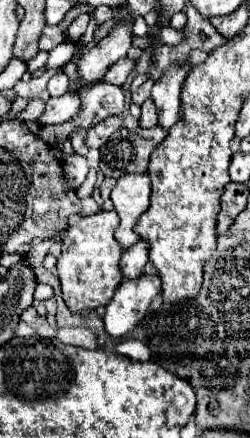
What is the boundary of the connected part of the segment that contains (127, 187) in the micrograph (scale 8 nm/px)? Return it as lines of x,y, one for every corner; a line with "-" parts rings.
146,173
124,175
112,189
110,199
120,217
116,239
124,249
128,249
130,245
140,241
140,235
134,231
134,225
150,205
150,177

